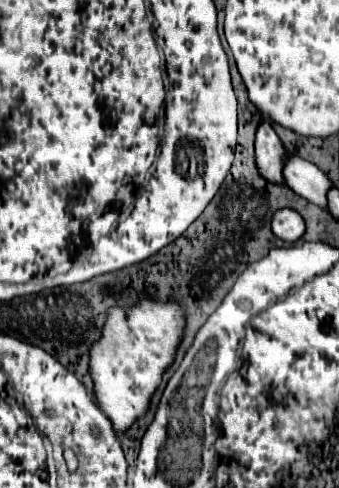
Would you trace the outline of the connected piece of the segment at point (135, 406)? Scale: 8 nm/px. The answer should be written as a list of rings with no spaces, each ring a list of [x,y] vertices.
[[[142,298],[136,308],[112,308],[104,336],[92,344],[90,350],[90,376],[94,380],[96,404],[112,420],[114,430],[120,434],[132,426],[148,408],[150,396],[158,388],[164,370],[174,362],[176,346],[184,330],[184,310],[178,302],[166,304]]]

